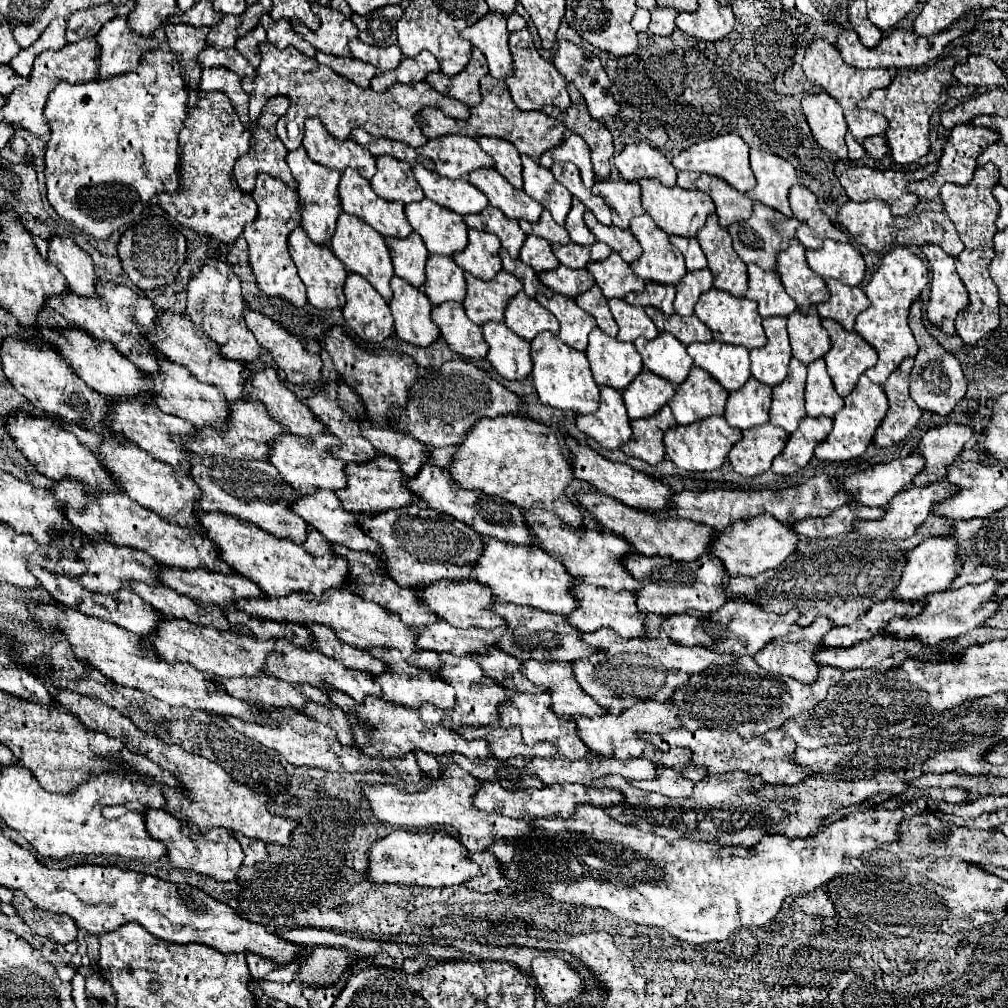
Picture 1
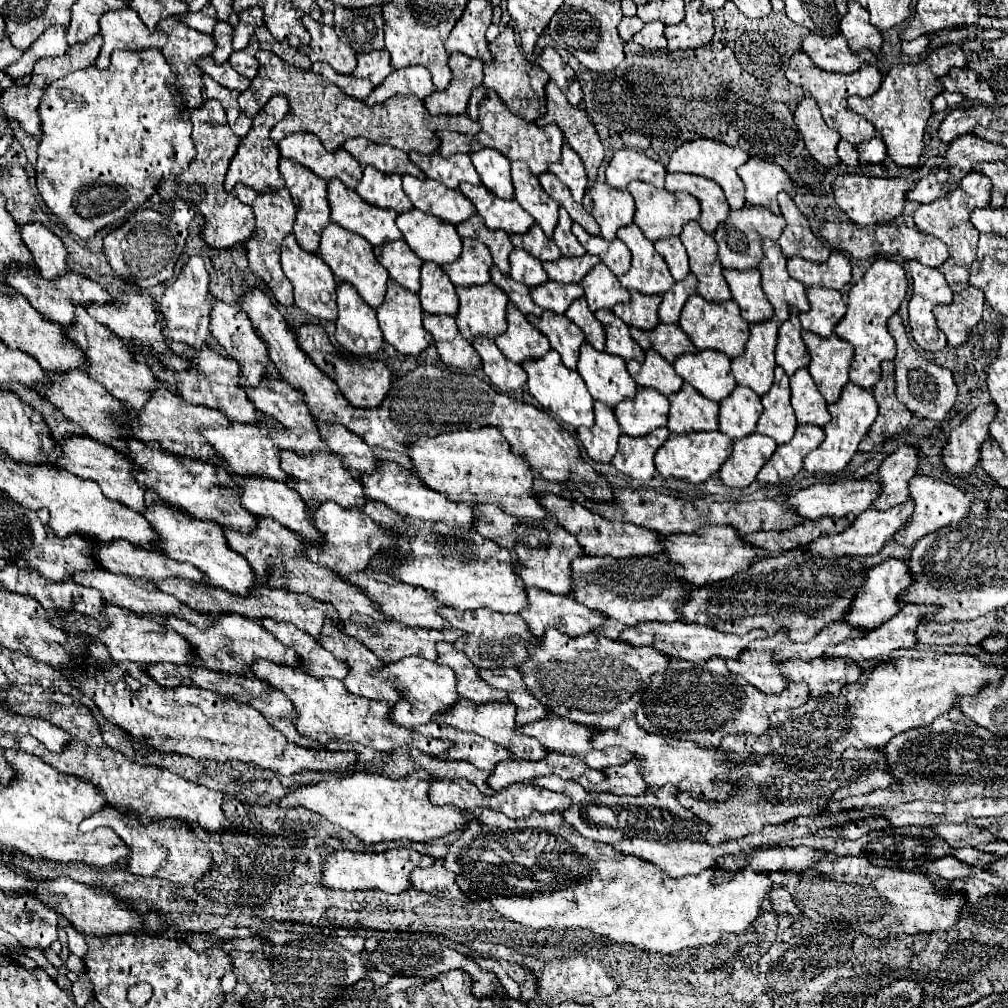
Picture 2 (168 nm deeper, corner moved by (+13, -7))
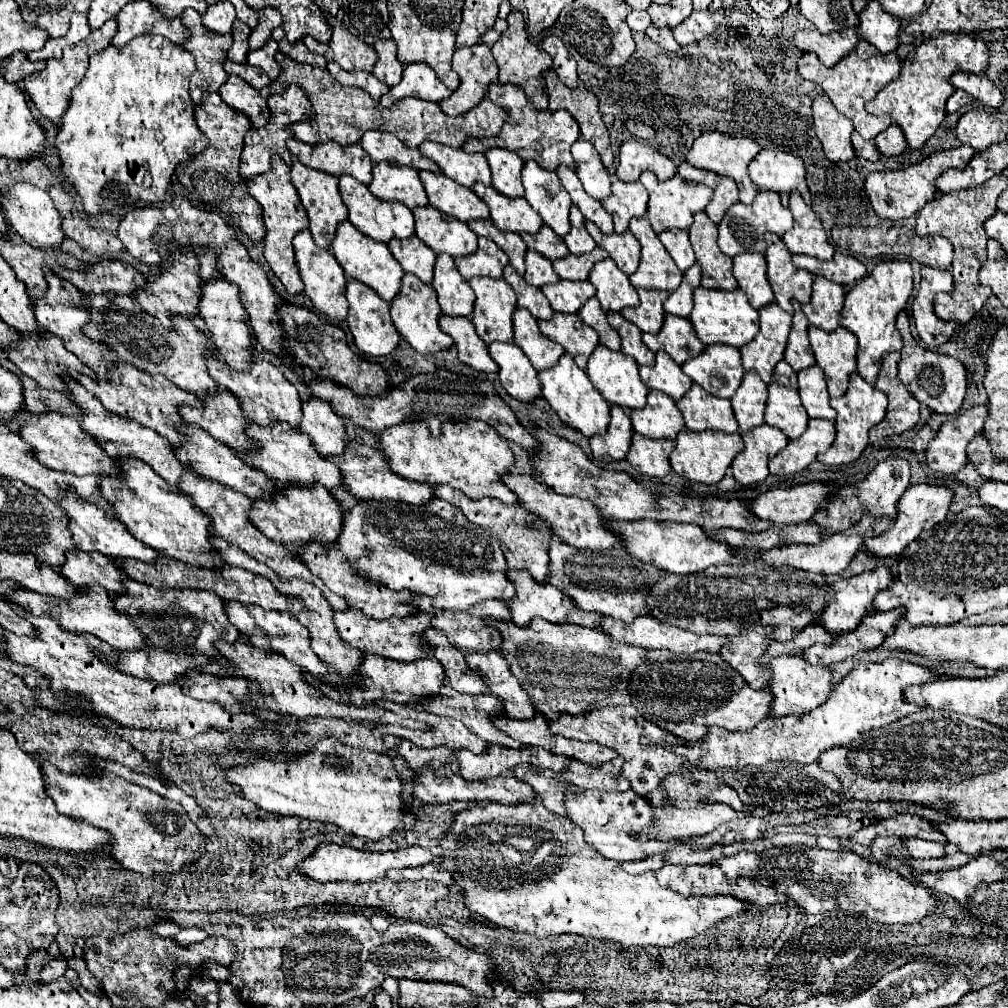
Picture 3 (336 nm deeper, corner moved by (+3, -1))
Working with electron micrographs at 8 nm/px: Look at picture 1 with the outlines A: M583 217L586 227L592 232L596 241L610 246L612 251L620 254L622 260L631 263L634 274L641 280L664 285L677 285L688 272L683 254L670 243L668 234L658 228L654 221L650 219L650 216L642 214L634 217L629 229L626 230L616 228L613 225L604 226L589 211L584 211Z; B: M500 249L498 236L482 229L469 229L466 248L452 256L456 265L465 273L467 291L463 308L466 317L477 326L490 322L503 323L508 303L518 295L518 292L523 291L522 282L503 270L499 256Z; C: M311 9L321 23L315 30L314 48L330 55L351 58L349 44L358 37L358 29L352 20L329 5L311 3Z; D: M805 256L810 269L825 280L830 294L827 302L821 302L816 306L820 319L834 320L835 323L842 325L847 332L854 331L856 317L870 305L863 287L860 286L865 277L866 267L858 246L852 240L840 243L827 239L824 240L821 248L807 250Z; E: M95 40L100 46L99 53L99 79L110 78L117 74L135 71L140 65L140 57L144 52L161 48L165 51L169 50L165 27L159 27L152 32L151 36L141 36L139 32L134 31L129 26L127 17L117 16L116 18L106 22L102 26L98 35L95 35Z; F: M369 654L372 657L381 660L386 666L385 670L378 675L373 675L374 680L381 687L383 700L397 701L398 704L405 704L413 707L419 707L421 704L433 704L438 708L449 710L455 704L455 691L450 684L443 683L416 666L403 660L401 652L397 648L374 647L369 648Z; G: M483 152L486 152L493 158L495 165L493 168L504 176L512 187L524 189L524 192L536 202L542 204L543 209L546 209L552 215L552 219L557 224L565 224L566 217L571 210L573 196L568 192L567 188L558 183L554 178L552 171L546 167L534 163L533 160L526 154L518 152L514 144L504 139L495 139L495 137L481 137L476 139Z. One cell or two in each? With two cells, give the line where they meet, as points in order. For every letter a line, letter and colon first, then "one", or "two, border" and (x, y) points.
A: two, border (629, 229), (642, 248), (641, 254), (631, 263)
B: two, border (502, 270), (498, 271), (490, 279), (480, 279), (469, 272), (465, 273)
C: one
D: two, border (825, 280), (833, 278), (846, 285), (859, 286)
E: one
F: one
G: two, border (521, 154), (522, 171), (523, 187)

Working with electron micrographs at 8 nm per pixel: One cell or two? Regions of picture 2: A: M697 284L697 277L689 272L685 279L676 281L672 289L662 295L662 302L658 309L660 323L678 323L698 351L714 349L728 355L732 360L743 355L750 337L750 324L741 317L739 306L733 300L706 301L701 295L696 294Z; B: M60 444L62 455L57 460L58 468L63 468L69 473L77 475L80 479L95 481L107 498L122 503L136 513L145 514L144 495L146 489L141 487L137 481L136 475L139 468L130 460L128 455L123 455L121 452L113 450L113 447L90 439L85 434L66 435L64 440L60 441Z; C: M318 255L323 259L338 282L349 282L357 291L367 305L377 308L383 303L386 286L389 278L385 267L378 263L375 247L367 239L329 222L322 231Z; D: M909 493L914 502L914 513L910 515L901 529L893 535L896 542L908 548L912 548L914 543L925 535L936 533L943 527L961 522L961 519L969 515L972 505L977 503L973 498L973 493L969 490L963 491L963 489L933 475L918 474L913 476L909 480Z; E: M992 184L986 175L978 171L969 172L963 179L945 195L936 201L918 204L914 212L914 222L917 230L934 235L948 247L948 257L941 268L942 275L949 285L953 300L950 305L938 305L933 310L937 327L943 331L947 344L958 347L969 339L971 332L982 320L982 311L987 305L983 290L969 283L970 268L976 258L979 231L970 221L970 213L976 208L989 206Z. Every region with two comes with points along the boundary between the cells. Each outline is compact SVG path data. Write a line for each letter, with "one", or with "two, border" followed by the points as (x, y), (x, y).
A: two, border (695, 294), (682, 306), (678, 322)
B: one
C: one
D: one
E: one

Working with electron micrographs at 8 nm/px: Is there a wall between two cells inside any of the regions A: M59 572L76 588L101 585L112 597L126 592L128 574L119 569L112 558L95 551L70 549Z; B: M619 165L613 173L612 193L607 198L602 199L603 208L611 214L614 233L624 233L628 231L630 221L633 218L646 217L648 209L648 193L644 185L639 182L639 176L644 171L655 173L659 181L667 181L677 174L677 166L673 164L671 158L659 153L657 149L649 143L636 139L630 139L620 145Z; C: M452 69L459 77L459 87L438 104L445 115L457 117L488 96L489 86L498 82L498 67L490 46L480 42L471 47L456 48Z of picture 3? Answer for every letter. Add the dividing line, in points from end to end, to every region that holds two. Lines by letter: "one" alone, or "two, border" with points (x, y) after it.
A: one
B: two, border (613, 177), (615, 176), (624, 181), (638, 180)
C: one

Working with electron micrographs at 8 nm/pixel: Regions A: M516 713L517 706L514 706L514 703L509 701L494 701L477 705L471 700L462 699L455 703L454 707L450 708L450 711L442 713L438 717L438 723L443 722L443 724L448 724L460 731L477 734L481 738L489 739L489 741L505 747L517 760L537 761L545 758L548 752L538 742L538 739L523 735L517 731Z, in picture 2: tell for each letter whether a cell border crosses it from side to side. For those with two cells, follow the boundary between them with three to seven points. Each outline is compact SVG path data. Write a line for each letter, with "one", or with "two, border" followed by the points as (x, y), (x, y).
A: one

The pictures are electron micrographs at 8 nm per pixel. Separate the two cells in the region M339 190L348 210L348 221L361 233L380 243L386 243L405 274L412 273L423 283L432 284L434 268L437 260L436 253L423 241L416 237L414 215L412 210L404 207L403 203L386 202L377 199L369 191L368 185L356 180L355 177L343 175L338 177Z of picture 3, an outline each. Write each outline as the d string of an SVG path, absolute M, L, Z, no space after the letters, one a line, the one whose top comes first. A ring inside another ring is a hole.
M343 175L338 177L339 190L348 210L348 221L361 233L380 243L389 243L391 239L405 239L415 233L414 215L412 210L403 203L386 202L377 199L369 191L368 185L356 180L355 177Z
M415 234L405 239L391 239L386 245L405 274L412 273L423 283L432 284L437 255Z

